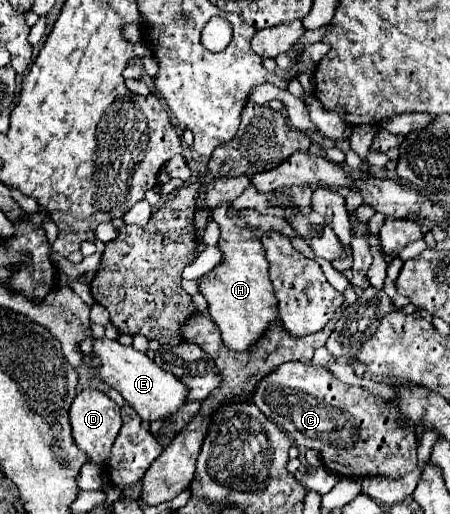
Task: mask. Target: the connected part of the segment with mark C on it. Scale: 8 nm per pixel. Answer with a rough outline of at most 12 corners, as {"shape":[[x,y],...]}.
{"shape":[[282,363],[252,401],[336,475],[418,465],[398,411],[328,369]]}

